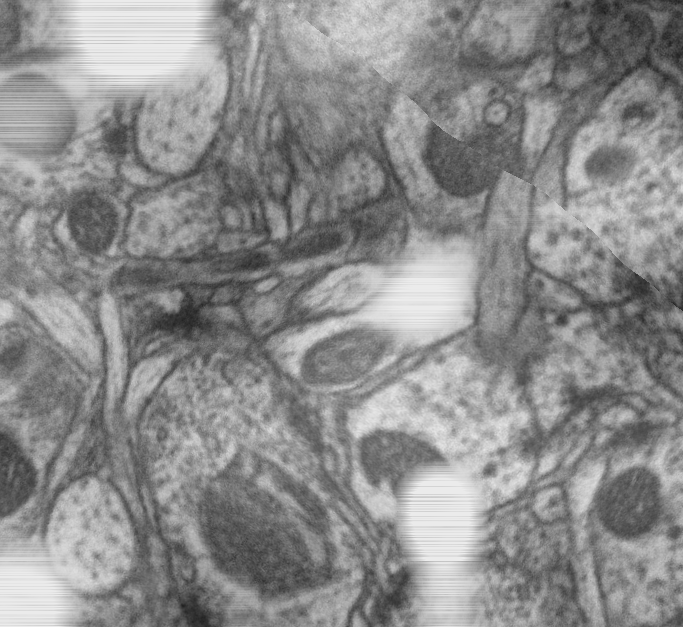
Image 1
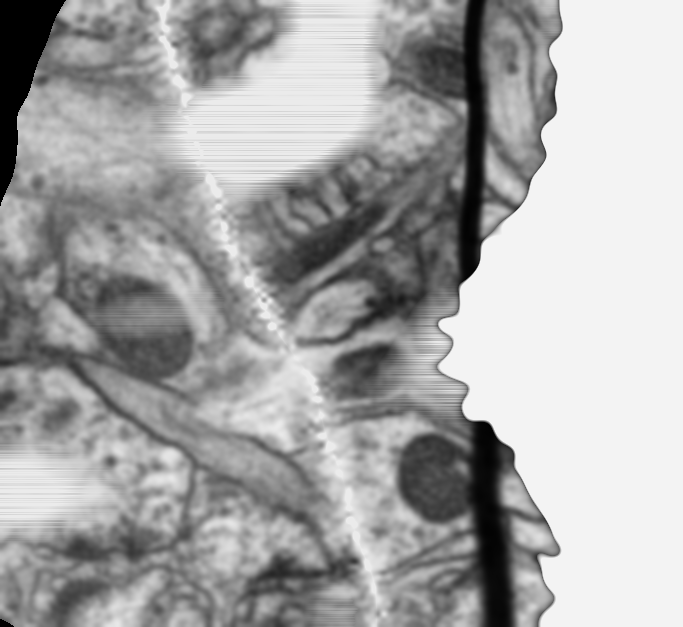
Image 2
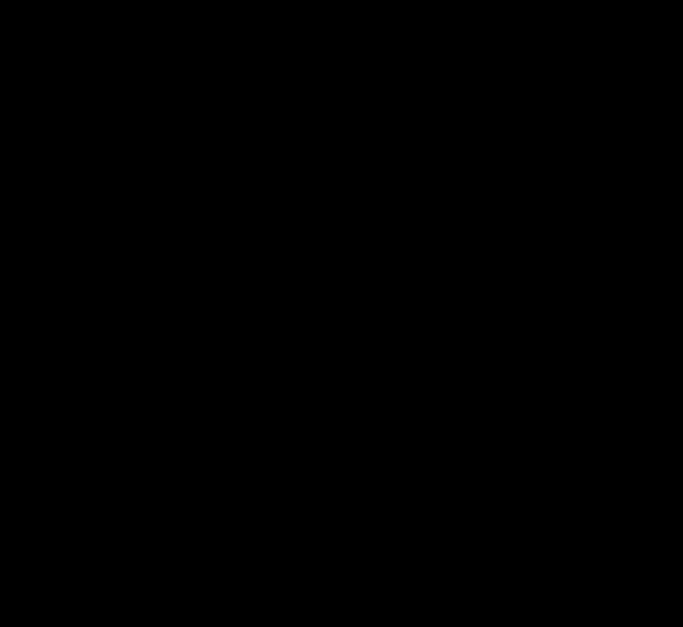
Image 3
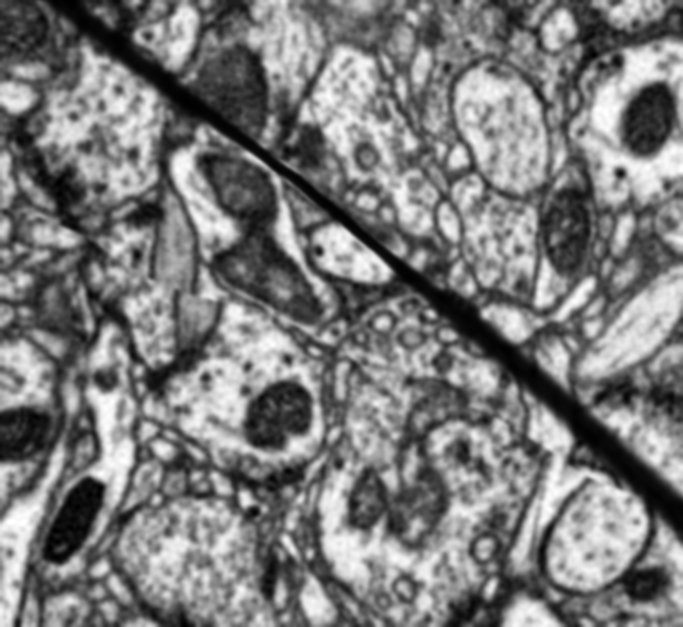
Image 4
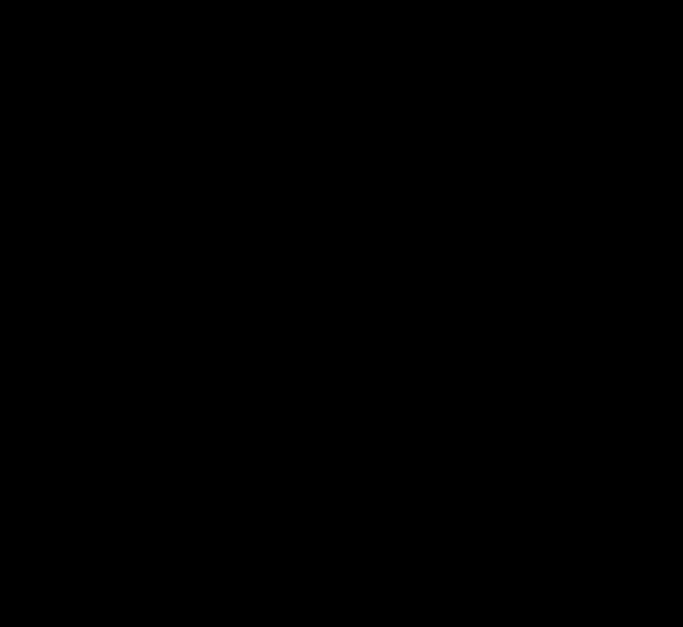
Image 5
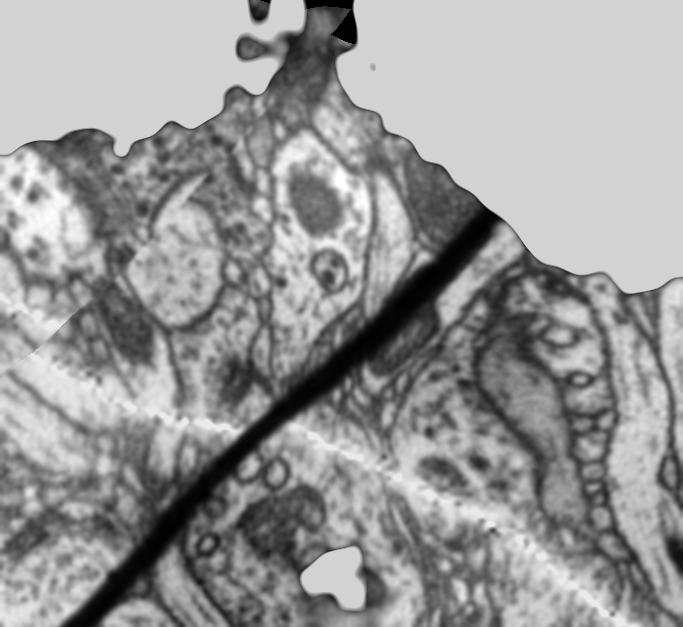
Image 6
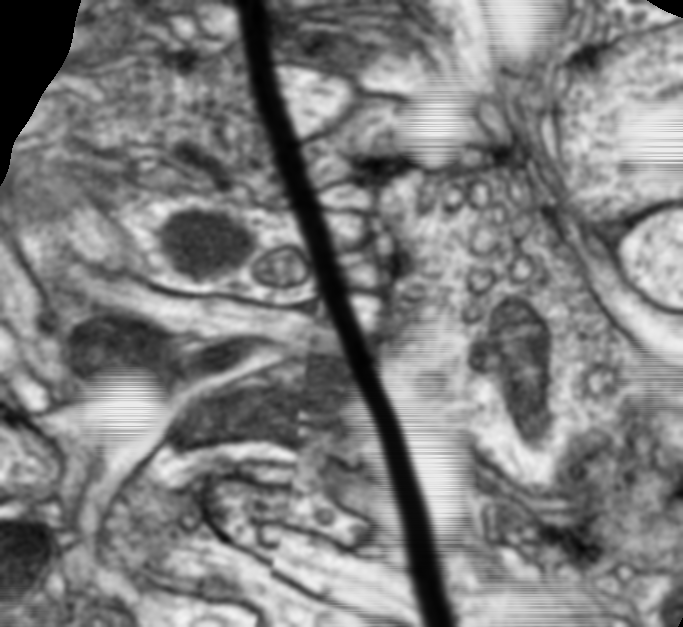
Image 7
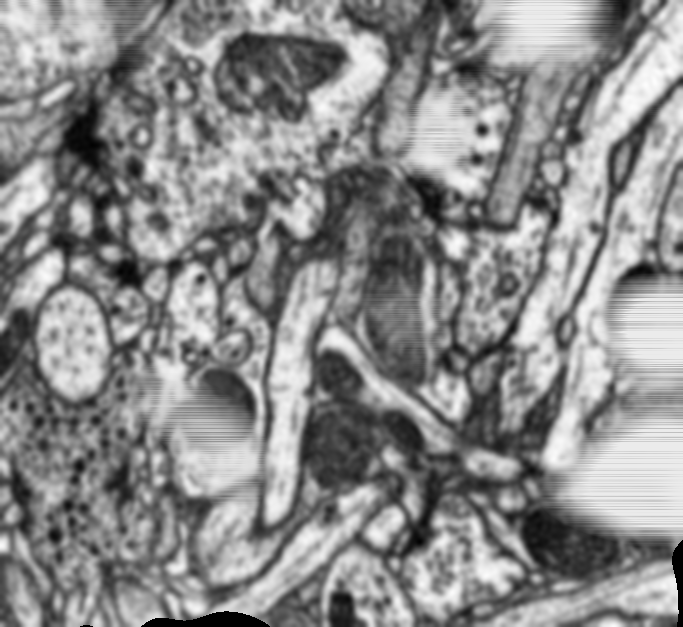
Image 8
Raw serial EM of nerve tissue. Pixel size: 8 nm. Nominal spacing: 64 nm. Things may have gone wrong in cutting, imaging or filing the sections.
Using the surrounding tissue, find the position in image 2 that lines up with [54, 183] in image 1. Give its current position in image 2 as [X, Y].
[435, 18]

